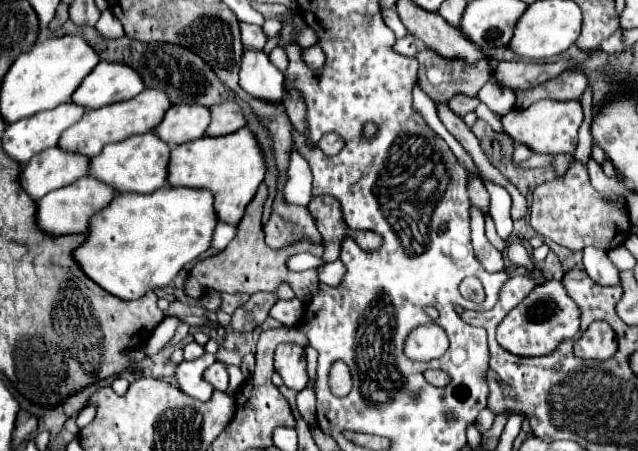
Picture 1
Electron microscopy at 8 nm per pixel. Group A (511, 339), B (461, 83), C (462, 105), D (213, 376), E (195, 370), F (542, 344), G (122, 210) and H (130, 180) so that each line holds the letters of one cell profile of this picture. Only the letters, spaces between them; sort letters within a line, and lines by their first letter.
A F
B
C
D
E
G
H

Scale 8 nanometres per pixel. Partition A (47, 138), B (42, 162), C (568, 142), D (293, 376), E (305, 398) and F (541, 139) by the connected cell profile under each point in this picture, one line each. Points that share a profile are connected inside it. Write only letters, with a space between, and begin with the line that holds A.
A
B
C F
D
E

